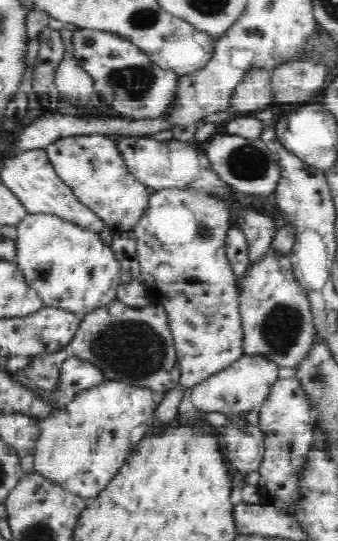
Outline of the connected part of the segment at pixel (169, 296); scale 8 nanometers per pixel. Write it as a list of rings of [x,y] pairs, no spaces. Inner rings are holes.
[[[193,186],[160,188],[151,191],[148,208],[133,230],[149,302],[161,305],[167,311],[181,369],[180,385],[192,390],[218,372],[233,367],[233,364],[247,355],[240,313],[239,279],[228,263],[225,252],[228,230],[235,226],[231,224],[231,210],[233,206],[227,197],[207,189]]]

